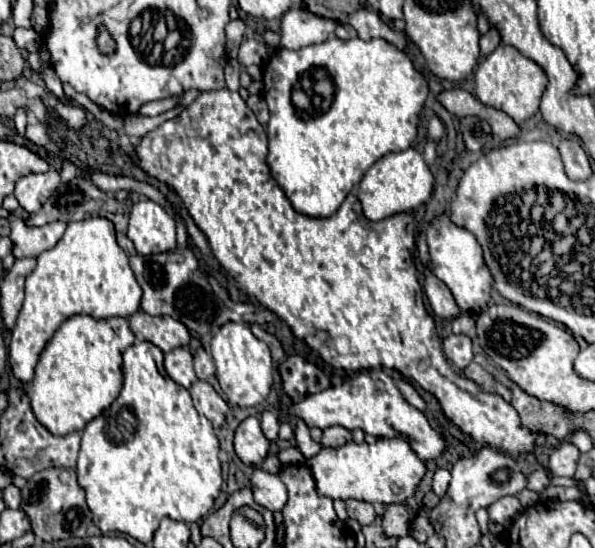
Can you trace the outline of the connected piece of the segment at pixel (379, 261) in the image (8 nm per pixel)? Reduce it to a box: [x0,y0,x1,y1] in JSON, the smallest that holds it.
[135,88,535,454]

